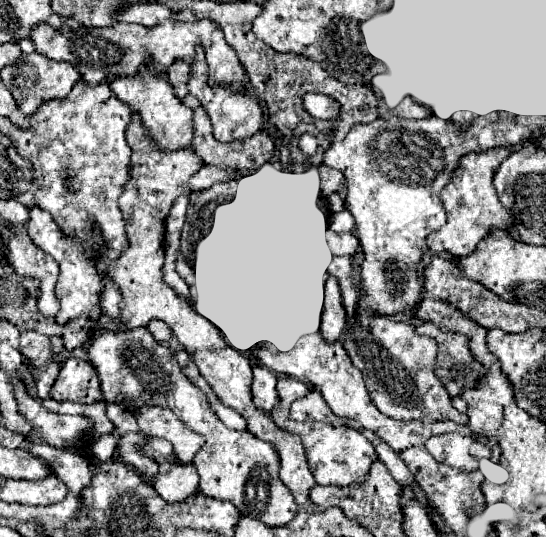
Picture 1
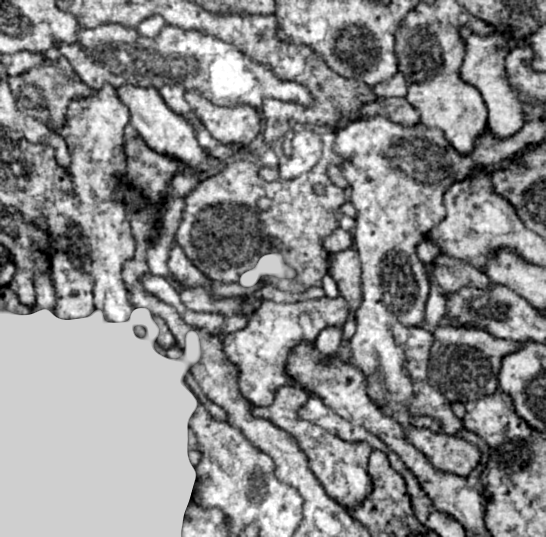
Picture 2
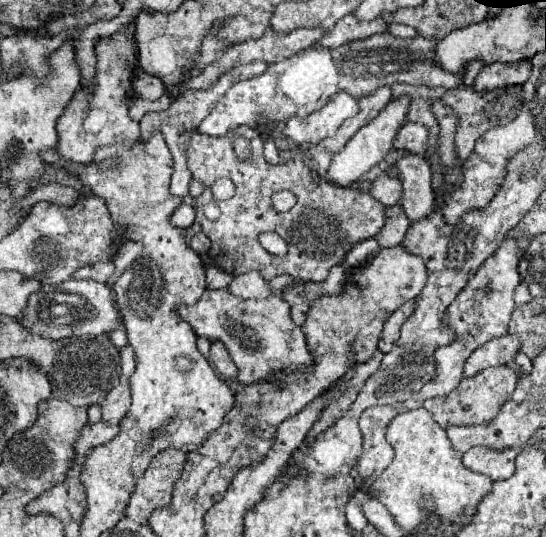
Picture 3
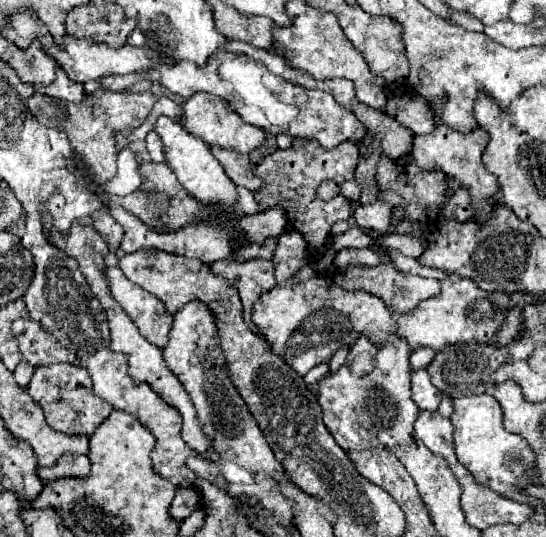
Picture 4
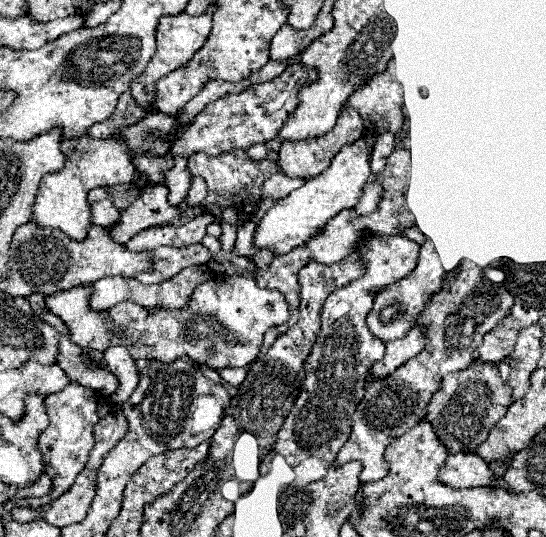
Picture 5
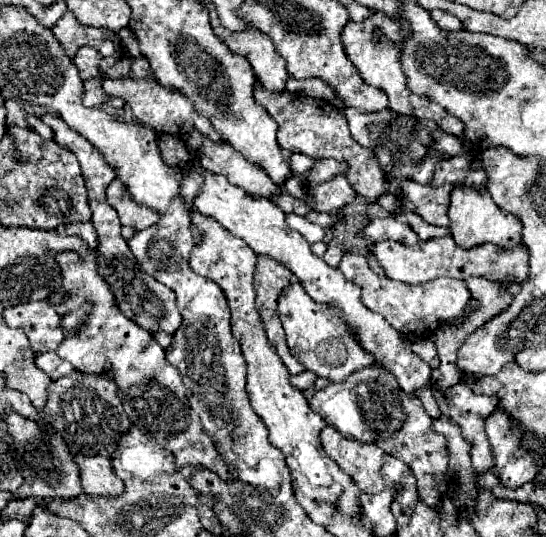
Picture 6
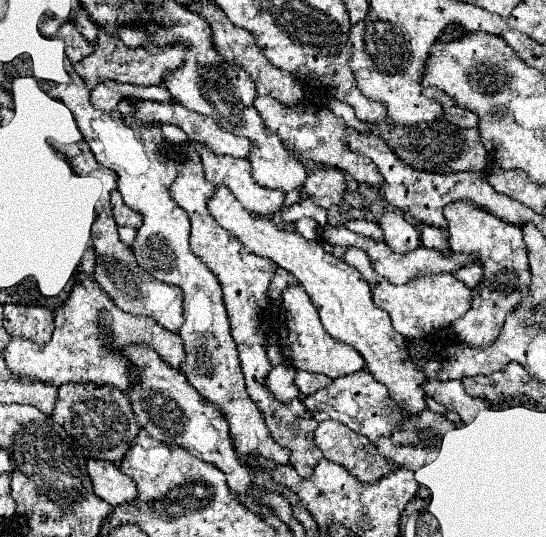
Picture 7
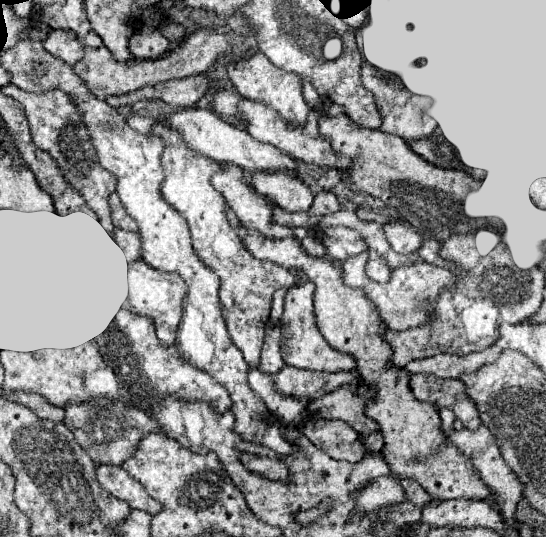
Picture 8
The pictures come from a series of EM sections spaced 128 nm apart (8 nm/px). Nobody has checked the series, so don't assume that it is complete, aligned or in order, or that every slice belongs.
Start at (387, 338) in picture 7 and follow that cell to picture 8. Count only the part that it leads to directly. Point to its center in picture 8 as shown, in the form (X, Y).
(415, 449)

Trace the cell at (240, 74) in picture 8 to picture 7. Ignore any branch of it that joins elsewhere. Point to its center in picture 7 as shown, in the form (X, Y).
(238, 48)

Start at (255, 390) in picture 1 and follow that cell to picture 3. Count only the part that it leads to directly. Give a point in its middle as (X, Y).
(259, 337)

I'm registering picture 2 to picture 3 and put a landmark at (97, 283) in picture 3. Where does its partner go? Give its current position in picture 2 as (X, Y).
(448, 283)

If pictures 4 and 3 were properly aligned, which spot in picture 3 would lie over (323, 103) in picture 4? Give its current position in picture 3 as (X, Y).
(222, 103)

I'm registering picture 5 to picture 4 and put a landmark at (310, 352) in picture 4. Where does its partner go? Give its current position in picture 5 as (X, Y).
(235, 352)

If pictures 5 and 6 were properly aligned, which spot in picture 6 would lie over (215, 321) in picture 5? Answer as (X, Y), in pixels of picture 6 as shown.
(330, 321)

